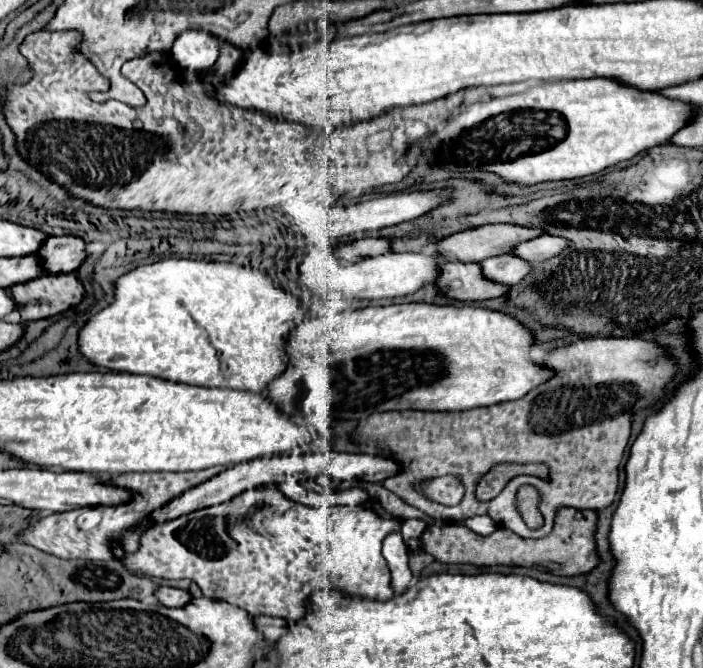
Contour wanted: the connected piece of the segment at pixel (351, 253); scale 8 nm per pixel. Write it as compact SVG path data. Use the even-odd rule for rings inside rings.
M361 238L355 240L347 246L341 246L337 250L337 256L343 260L359 260L359 258L369 258L369 256L379 256L379 254L387 254L393 248L393 240L391 238Z

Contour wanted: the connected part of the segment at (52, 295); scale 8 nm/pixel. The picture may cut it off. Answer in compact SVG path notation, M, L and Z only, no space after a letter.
M77 272L47 274L11 288L23 322L63 314L85 300L85 288Z

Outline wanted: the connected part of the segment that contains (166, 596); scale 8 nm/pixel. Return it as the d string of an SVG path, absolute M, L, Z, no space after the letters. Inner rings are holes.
M161 586L157 590L157 598L165 604L165 606L187 606L193 596L187 590L179 590L179 588L169 588L169 586Z

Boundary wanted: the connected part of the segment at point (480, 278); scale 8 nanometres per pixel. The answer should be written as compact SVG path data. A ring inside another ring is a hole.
M447 262L441 266L441 278L437 286L445 296L463 302L497 298L509 292L507 284L485 278L481 264L477 262Z

